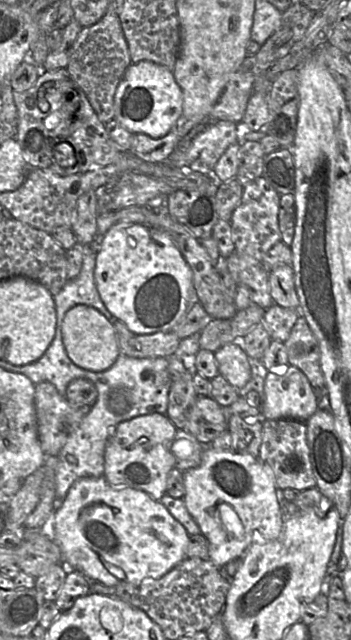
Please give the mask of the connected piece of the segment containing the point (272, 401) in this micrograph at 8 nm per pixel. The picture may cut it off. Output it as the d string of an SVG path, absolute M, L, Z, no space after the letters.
M290 364L283 369L268 371L264 392L262 414L267 420L306 422L318 409L315 391L307 377Z

